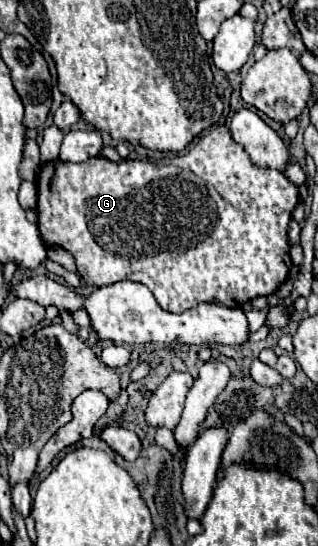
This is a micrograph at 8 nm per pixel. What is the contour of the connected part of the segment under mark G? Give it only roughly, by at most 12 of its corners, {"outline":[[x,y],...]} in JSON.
{"outline":[[225,125],[47,163],[45,245],[165,311],[289,275],[299,191]]}

